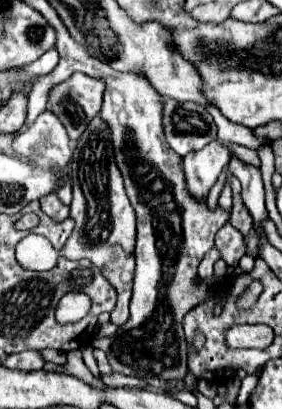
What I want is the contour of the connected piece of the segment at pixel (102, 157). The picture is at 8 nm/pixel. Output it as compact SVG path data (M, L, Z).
M100 117L92 119L84 135L80 135L68 169L74 193L70 205L70 219L74 219L76 227L68 237L68 243L62 247L62 255L72 261L88 259L102 271L108 283L112 283L112 287L116 289L116 307L112 311L110 321L120 327L128 319L128 303L134 275L136 215L128 201L128 195L122 185L122 175L112 155L112 135L108 131L108 125L102 123Z

